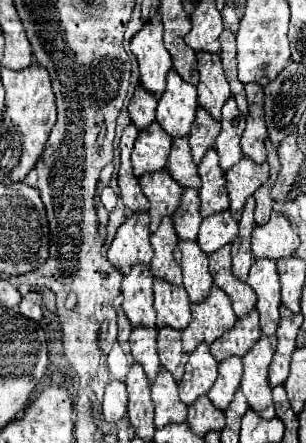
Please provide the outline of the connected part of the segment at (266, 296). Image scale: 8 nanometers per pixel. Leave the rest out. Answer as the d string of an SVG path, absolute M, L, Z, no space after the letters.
M255 259L251 265L247 283L257 293L257 311L261 315L263 335L273 335L279 325L279 305L281 305L281 287L279 273L273 259Z

